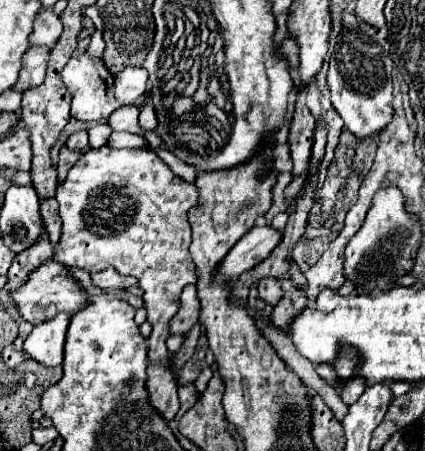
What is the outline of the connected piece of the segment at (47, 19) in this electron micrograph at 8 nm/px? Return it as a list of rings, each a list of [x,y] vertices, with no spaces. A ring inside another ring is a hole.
[[[40,10],[34,18],[34,32],[30,34],[30,44],[52,48],[62,34],[60,16],[54,10]]]

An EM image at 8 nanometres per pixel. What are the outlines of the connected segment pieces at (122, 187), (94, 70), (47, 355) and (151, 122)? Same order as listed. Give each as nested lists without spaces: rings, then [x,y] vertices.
[[[102,146],[94,152],[86,152],[70,168],[68,178],[56,190],[56,200],[64,226],[54,260],[88,272],[114,266],[120,274],[134,276],[138,286],[146,292],[144,302],[148,322],[152,324],[148,360],[150,364],[166,360],[170,354],[166,350],[166,338],[170,336],[168,322],[180,308],[182,288],[196,282],[196,266],[188,252],[188,210],[198,200],[198,188],[176,178],[162,158],[148,148],[116,150]]]
[[[80,54],[72,58],[64,70],[62,70],[64,84],[68,86],[72,98],[72,110],[70,116],[82,122],[100,122],[106,120],[114,110],[118,110],[122,104],[114,96],[114,76],[106,70],[102,60],[94,60],[88,54]]]
[[[56,314],[52,320],[32,328],[24,340],[24,352],[42,366],[60,366],[64,360],[64,338],[70,314]]]
[[[152,104],[148,105],[139,113],[139,124],[144,130],[154,130],[158,125],[156,113]]]

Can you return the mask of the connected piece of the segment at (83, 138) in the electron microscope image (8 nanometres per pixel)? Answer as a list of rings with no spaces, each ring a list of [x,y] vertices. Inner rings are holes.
[[[80,130],[80,132],[74,132],[68,140],[66,140],[66,146],[70,150],[82,150],[88,146],[88,132],[86,130]]]

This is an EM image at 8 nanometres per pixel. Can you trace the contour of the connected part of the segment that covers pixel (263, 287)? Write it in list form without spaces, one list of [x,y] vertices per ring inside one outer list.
[[[262,278],[258,284],[258,292],[260,292],[260,298],[270,306],[276,306],[284,294],[280,288],[280,282],[274,278]]]

